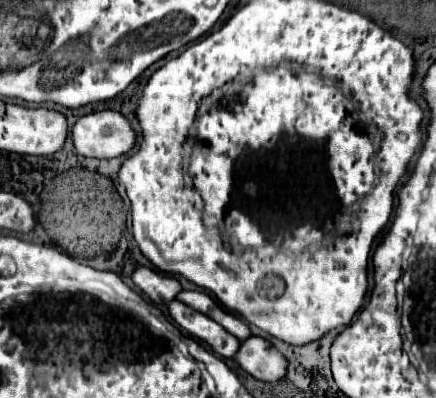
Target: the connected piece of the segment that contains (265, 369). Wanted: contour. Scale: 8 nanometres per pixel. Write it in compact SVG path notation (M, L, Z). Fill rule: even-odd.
M254 335L240 343L234 361L260 381L278 381L286 373L284 357L266 339Z

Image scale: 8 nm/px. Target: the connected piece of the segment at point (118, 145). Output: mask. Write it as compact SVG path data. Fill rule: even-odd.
M98 111L80 117L72 127L72 143L78 155L112 159L128 153L136 141L130 123L114 111Z

